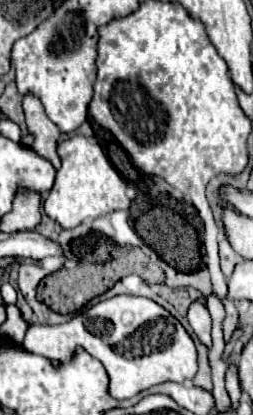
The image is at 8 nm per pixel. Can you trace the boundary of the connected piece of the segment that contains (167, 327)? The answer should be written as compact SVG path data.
M117 295L85 309L63 325L29 325L23 347L37 355L65 361L83 347L99 359L109 377L109 391L115 399L129 399L165 381L191 381L197 373L197 349L185 327L159 303L147 297Z

